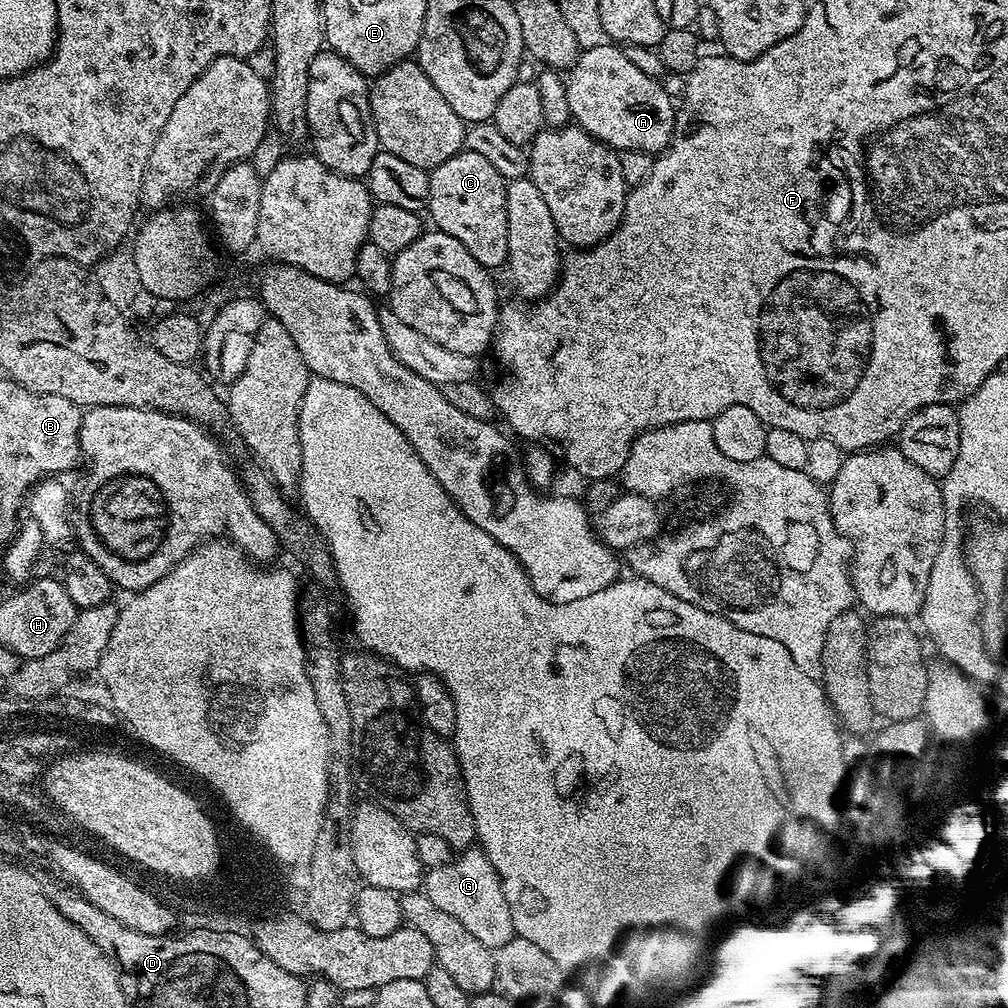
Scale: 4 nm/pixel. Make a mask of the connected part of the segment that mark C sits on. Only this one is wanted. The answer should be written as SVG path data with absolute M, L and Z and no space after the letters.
M461 150L458 154L446 158L446 162L442 162L437 168L431 169L428 178L426 212L427 215L432 215L432 220L436 223L433 225L439 231L450 234L450 238L458 238L458 242L462 242L462 246L466 246L466 250L470 250L470 254L474 254L474 258L483 268L489 270L503 269L508 263L508 239L506 238L507 189L504 176L498 174L498 170L494 170L494 166L490 166L490 162L486 162L486 158L467 150Z

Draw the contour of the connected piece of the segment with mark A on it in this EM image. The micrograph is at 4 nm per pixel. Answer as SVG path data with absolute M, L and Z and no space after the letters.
M605 42L585 48L576 58L576 63L566 72L566 102L570 102L572 120L582 130L586 130L596 140L608 144L617 150L633 148L643 152L659 154L672 137L672 127L676 121L677 105L672 104L666 89L660 85L661 81L655 76L642 74L630 58L626 58L623 47L612 42Z

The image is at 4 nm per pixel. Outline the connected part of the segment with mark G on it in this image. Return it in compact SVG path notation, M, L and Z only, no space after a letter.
M479 846L463 849L446 866L427 869L422 876L422 891L439 909L458 918L479 942L491 950L505 946L516 936L500 875Z

